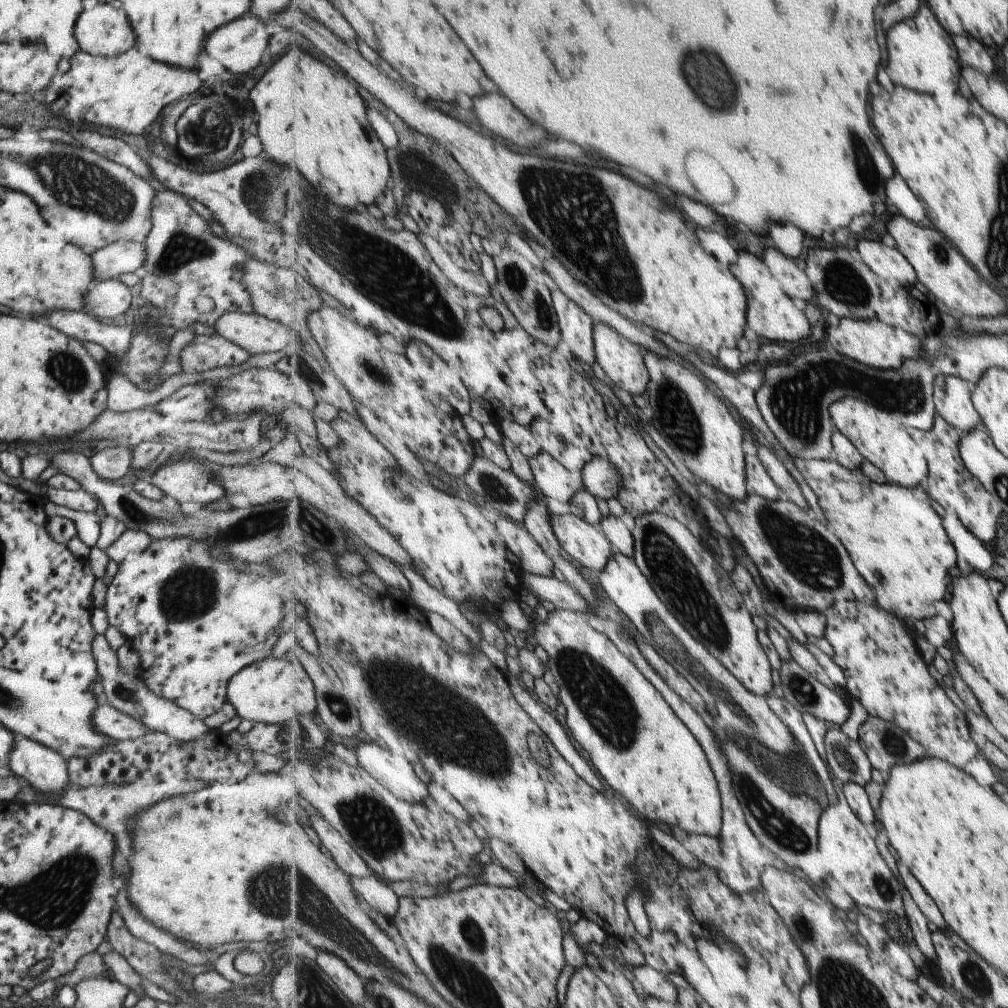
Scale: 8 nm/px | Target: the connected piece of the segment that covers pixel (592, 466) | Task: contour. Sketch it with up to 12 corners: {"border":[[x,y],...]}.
{"border":[[594,456],[581,474],[595,498],[616,498],[620,470],[608,458]]}

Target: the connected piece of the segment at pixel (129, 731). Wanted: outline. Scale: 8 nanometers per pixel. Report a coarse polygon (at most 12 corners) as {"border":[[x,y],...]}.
{"border":[[99,701],[92,725],[113,741],[151,732],[139,719]]}

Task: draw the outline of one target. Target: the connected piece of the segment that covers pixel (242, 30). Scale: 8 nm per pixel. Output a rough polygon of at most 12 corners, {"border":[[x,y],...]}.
{"border":[[239,16],[207,36],[203,50],[231,72],[251,70],[269,34]]}

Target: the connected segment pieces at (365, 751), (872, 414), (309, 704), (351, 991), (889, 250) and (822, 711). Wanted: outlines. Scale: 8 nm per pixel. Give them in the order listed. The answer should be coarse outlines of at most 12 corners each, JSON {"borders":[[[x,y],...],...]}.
{"borders":[[[359,742],[359,764],[400,799],[423,803],[427,785],[407,757]],[[855,397],[834,402],[835,429],[887,482],[927,482],[926,453],[889,413]],[[281,652],[233,675],[235,715],[298,723],[318,710],[314,680]],[[322,949],[317,964],[354,1004],[363,1004],[364,979],[337,954]],[[863,239],[865,264],[895,288],[917,284],[916,268],[897,247]],[[795,659],[781,660],[783,694],[797,710],[845,724],[851,694],[825,686]]]}

